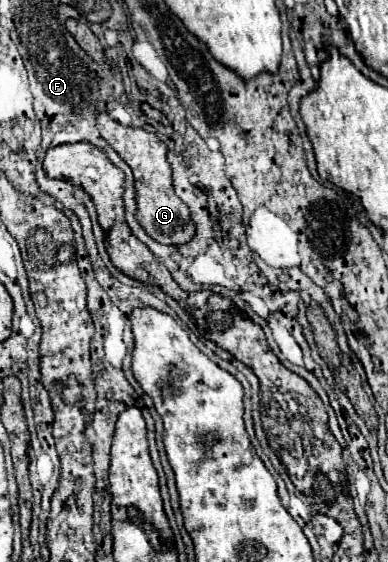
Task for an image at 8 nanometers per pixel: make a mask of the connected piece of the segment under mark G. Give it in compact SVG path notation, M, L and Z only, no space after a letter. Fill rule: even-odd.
M106 112L96 116L96 126L102 138L118 152L118 156L132 168L134 188L136 188L136 220L146 230L150 238L160 244L184 244L194 236L194 224L190 220L188 206L172 190L172 170L166 162L166 144L152 132L136 126L122 126L112 120Z

